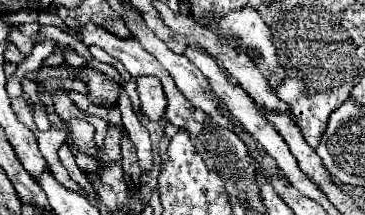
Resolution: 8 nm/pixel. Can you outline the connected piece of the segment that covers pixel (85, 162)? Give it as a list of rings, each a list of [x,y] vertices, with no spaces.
[[[77,153],[75,155],[75,162],[79,165],[81,171],[85,171],[85,174],[95,174],[99,173],[99,164],[98,162],[89,157],[89,155],[83,155],[83,153]]]

